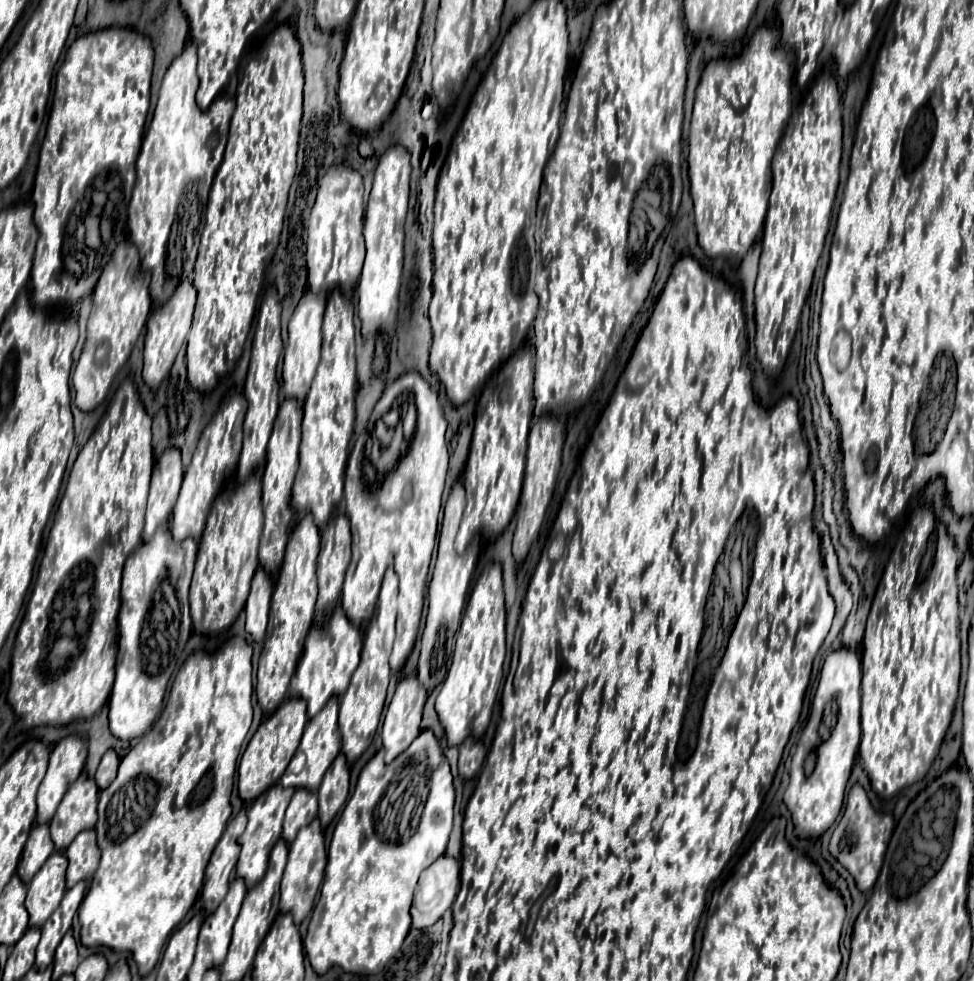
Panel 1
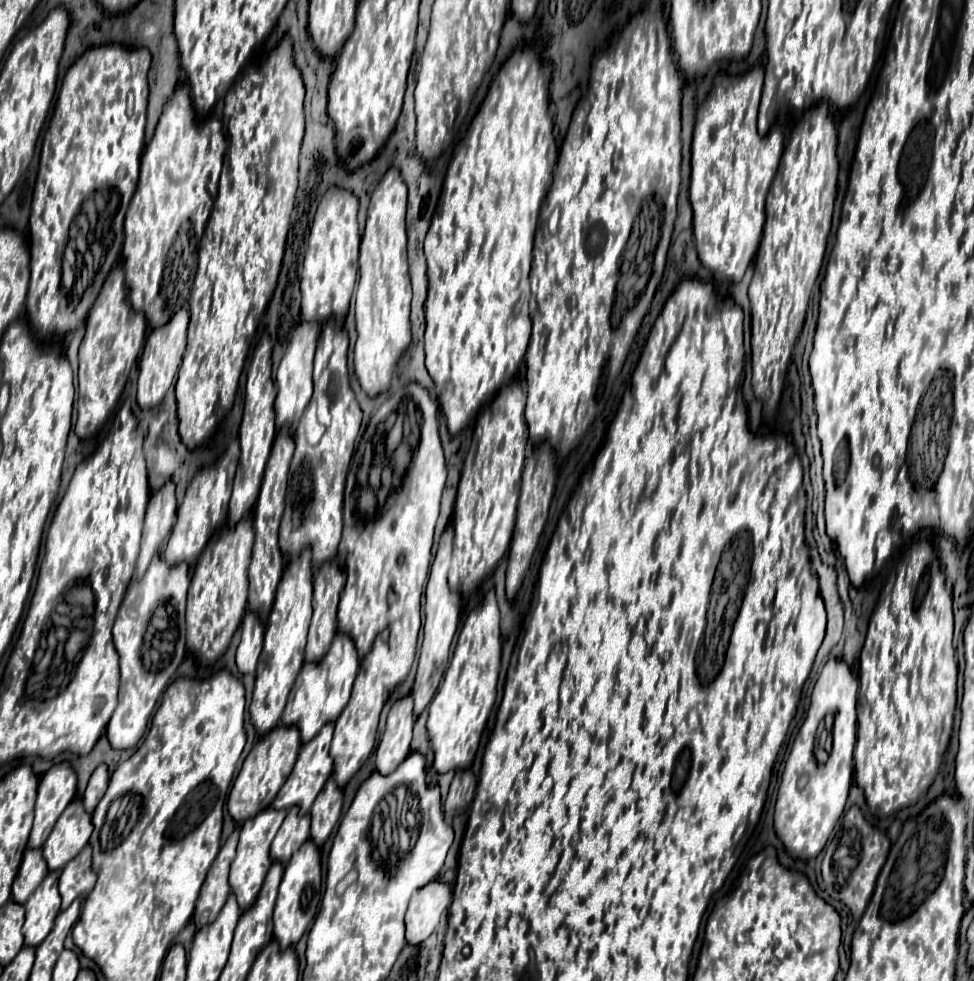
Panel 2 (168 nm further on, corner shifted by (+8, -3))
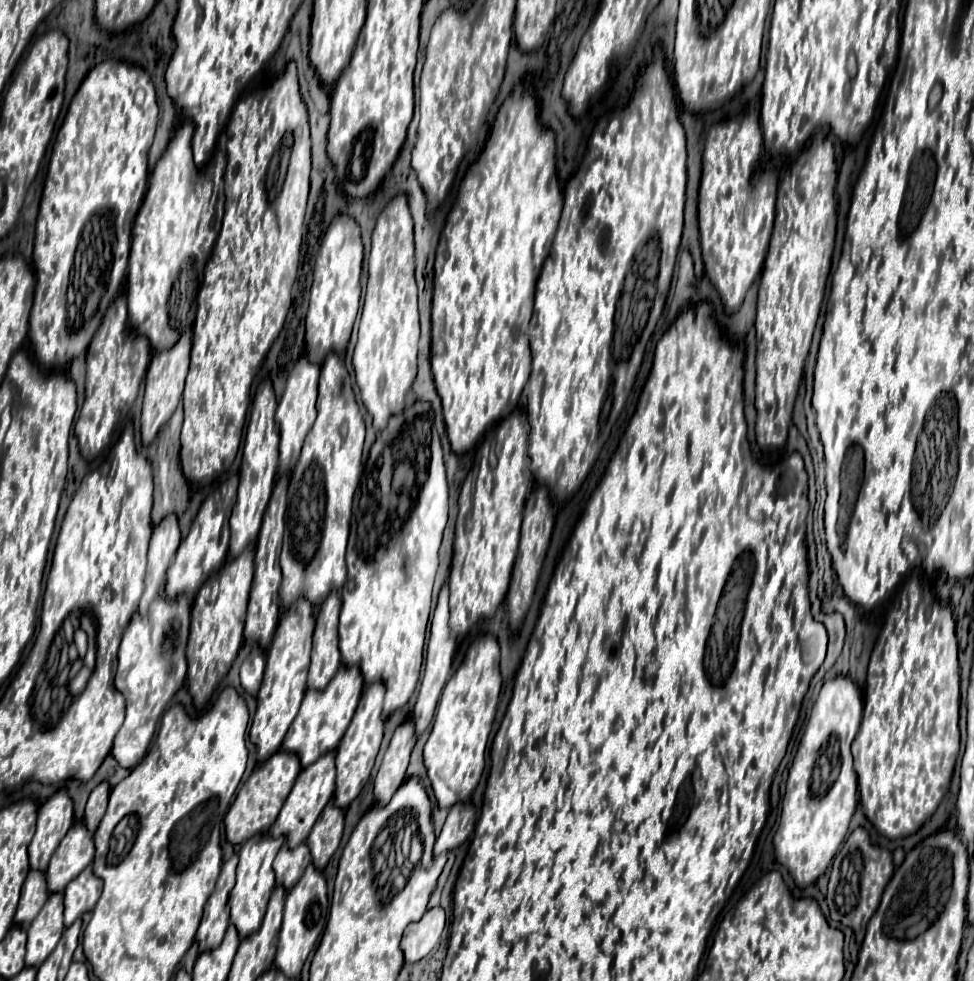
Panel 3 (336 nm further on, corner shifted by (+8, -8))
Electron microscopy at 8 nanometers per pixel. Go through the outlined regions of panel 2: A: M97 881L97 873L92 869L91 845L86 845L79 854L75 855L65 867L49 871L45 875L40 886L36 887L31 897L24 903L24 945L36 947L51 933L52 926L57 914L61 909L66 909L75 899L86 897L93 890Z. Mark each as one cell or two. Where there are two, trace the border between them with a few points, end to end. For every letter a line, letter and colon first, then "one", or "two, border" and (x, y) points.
A: two, border (62, 869), (57, 881), (57, 888), (61, 899), (60, 906), (62, 908)

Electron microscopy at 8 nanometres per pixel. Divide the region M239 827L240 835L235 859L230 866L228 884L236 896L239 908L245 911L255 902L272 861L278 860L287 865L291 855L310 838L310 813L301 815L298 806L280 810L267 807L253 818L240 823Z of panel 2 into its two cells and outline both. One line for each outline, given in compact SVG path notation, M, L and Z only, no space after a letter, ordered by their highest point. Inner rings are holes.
M299 807L288 809L270 847L273 860L287 865L291 855L310 838L310 813L301 815Z
M267 807L260 810L253 818L248 818L239 824L240 835L235 859L230 866L228 884L230 884L230 891L235 894L242 911L247 910L248 906L252 906L262 888L265 875L273 861L270 855L270 847L287 811L288 809L276 810L273 807Z

